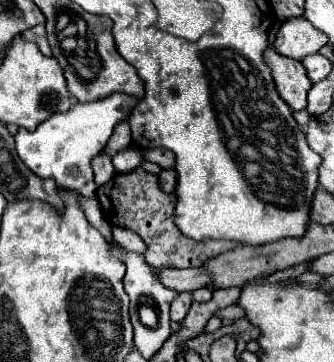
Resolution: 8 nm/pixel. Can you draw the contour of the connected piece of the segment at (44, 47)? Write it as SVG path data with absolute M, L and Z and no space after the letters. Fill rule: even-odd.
M39 24L39 26L35 26L35 28L29 28L29 30L25 30L21 36L23 36L25 40L35 42L45 56L51 56L51 48L49 48L47 36L45 36L45 24Z

